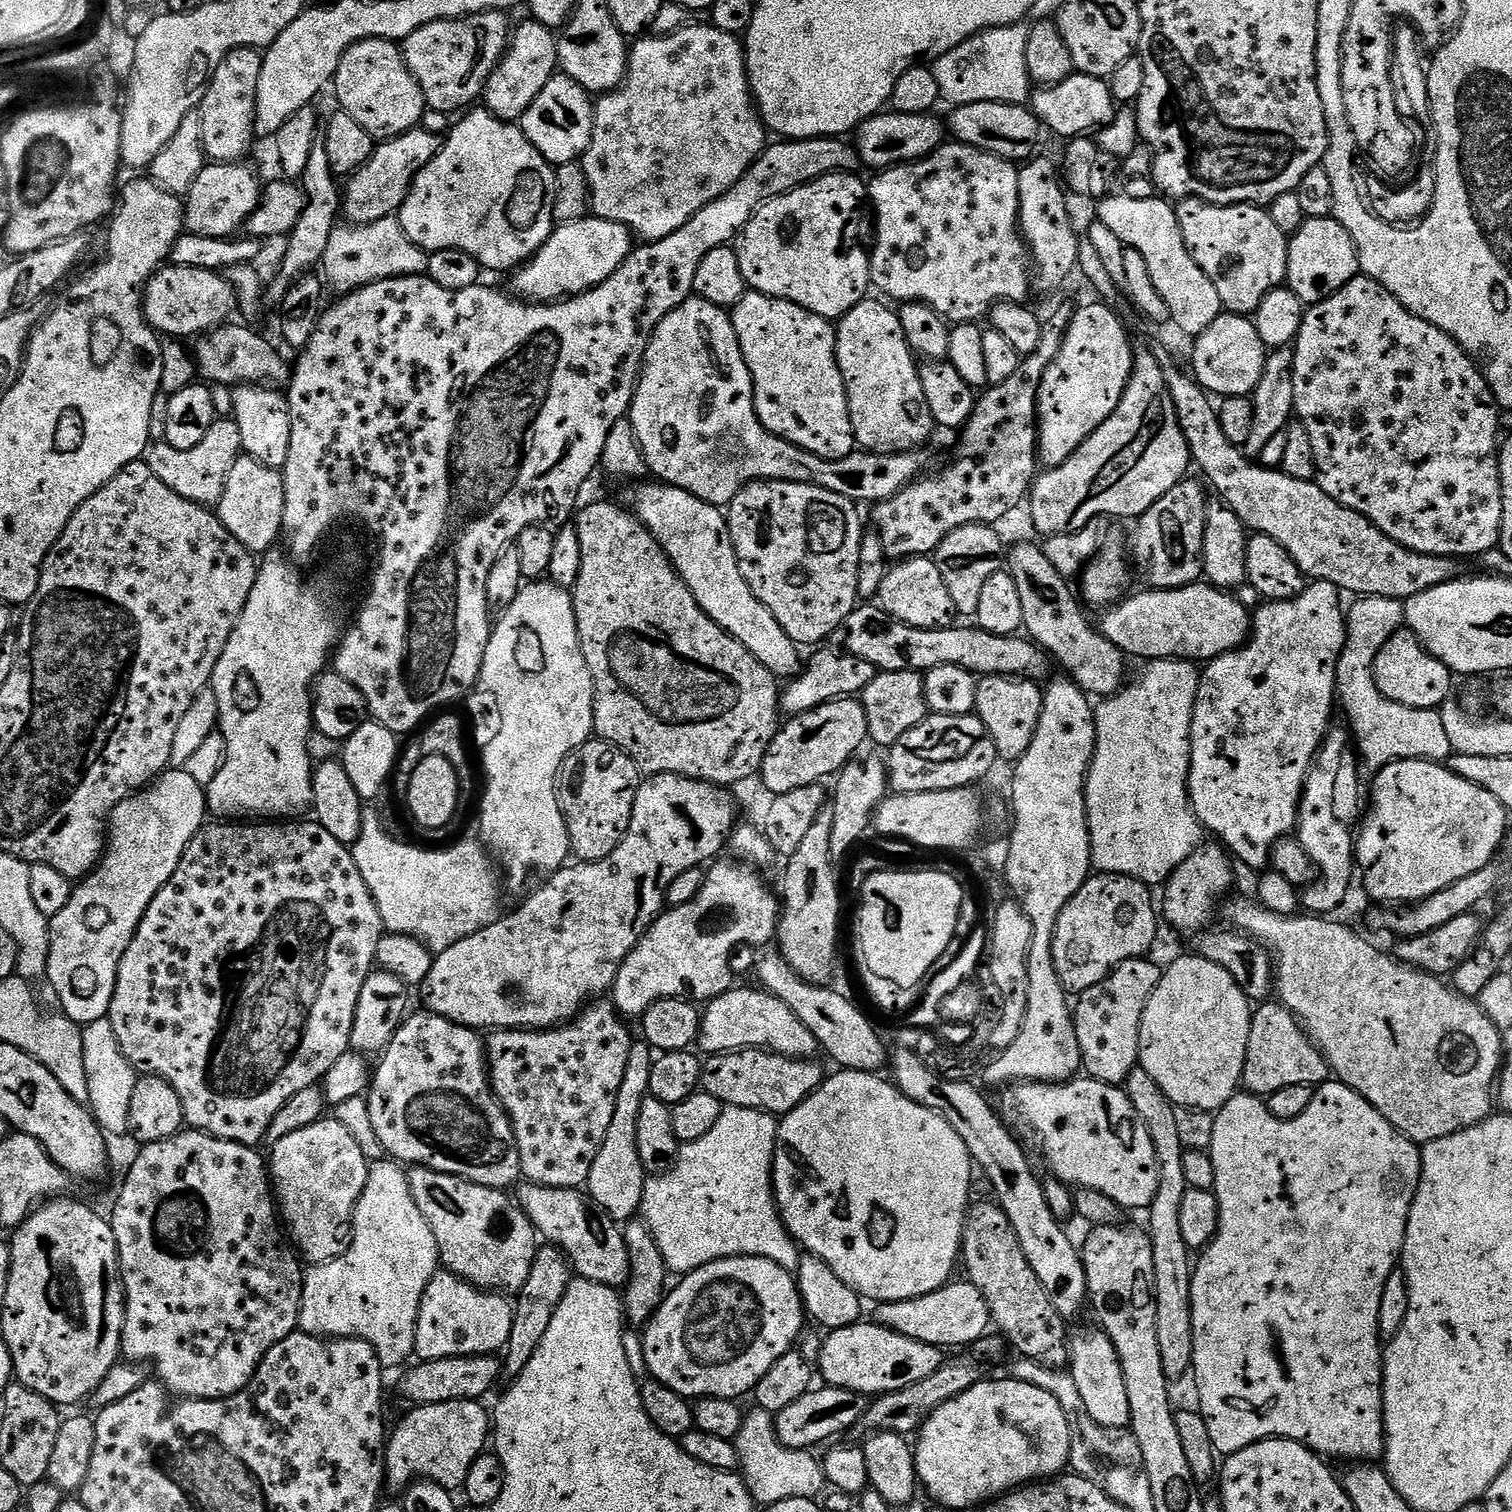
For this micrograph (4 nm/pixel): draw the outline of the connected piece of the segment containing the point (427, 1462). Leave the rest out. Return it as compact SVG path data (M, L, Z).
M451 1400L441 1404L422 1404L411 1409L412 1413L397 1426L391 1429L384 1449L384 1466L386 1484L392 1488L407 1489L408 1485L421 1480L432 1480L449 1490L463 1489L466 1474L470 1474L470 1466L486 1451L490 1440L490 1412L478 1400Z

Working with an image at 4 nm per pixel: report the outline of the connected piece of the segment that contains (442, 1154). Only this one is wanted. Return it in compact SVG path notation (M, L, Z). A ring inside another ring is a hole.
M420 1010L417 1016L409 1015L400 1025L400 1029L394 1034L394 1038L389 1042L379 1057L380 1065L375 1065L370 1076L370 1087L366 1093L368 1100L368 1124L372 1127L372 1132L376 1135L378 1143L384 1147L383 1155L391 1158L404 1166L419 1166L429 1168L435 1172L441 1172L447 1176L457 1176L463 1180L469 1180L475 1184L481 1184L487 1188L499 1188L501 1190L511 1189L511 1184L515 1185L521 1179L520 1159L516 1149L516 1139L510 1118L506 1114L504 1107L500 1105L500 1099L492 1093L492 1085L488 1083L488 1066L486 1063L486 1044L481 1033L474 1028L467 1028L461 1024L455 1024L442 1018L434 1016L427 1010Z

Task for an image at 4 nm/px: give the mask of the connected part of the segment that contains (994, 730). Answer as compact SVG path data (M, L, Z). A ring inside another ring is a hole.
M986 676L976 685L976 711L980 721L986 726L990 738L996 747L996 755L1001 761L1015 762L1030 750L1030 742L1034 742L1034 730L1038 730L1038 718L1042 714L1044 693L1041 685L1035 680L1027 678L1013 678L1010 676Z

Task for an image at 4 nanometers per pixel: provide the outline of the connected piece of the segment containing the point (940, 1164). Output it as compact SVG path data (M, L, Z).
M840 1070L837 1073L837 1076L829 1075L816 1091L811 1092L800 1105L786 1113L779 1121L776 1129L776 1153L772 1159L772 1190L776 1193L776 1209L780 1211L780 1217L786 1226L786 1230L791 1234L793 1240L800 1245L801 1249L809 1256L822 1258L822 1262L826 1262L826 1266L830 1266L830 1270L834 1270L834 1274L838 1274L838 1278L842 1278L842 1282L846 1282L846 1286L853 1288L865 1301L909 1300L910 1298L918 1298L919 1296L930 1294L934 1290L943 1288L945 1284L953 1279L952 1271L958 1268L958 1261L961 1259L960 1243L964 1237L964 1221L968 1219L968 1209L970 1207L968 1195L972 1192L972 1172L974 1173L970 1150L966 1150L966 1142L962 1142L962 1138L958 1138L958 1133L954 1131L954 1126L950 1126L950 1122L946 1122L944 1118L934 1114L934 1110L930 1110L926 1106L918 1106L918 1102L906 1098L906 1094L902 1094L895 1083L889 1082L887 1079L884 1081L883 1075L874 1072L849 1072L847 1070Z

